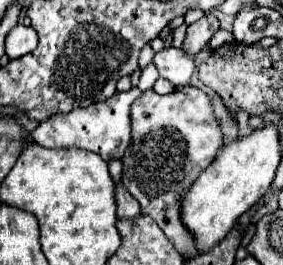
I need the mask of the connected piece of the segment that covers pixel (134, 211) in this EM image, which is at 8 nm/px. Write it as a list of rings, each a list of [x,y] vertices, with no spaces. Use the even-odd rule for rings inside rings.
[[[124,185],[116,187],[116,203],[118,203],[118,219],[126,219],[126,221],[136,221],[142,211],[140,205],[136,203],[136,199],[124,189]]]

